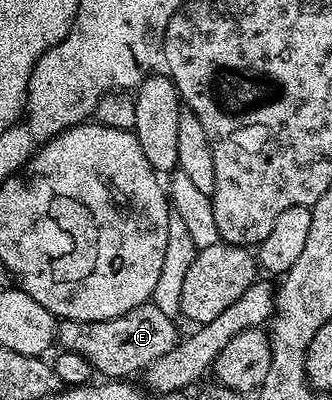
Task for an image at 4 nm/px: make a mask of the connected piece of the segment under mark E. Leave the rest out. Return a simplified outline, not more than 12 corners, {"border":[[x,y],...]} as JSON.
{"border":[[147,302],[107,320],[64,320],[56,344],[102,378],[130,378],[178,345]]}

